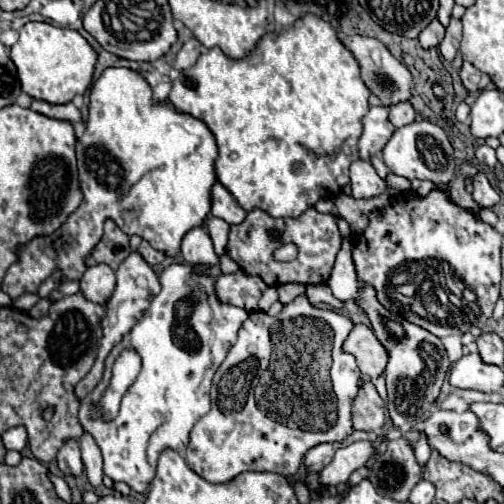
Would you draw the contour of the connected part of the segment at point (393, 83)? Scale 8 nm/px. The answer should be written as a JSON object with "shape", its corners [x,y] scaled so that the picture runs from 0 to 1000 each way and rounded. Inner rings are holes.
{"shape":[[[702,69],[702,73],[683,73],[679,77],[683,89],[702,105],[702,113],[714,125],[718,137],[718,157],[730,169],[730,177],[754,192],[754,200],[774,212],[782,204],[794,200],[810,200],[821,185],[821,169],[817,169],[817,149],[806,137],[806,129],[798,121],[790,121],[750,77],[738,73],[718,73],[718,69]]]}

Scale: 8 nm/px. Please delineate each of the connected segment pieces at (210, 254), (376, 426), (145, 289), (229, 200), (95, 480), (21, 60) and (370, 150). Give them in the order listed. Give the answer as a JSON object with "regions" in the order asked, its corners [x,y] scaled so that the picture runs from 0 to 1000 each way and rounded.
{"regions":[[[[405,450],[377,454],[357,486],[357,502],[377,526],[429,526],[433,506],[425,502],[421,474]]],[[[714,752],[710,784],[698,796],[698,843],[702,851],[718,855],[754,855],[766,827],[766,800],[754,792],[750,776],[742,772],[738,752]]],[[[262,498],[234,530],[230,538],[230,573],[222,581],[222,589],[214,593],[210,601],[210,629],[202,633],[202,685],[198,685],[198,696],[194,696],[194,708],[190,708],[190,720],[187,728],[179,732],[179,740],[155,760],[151,768],[151,784],[163,788],[171,780],[179,780],[198,756],[202,756],[202,740],[206,740],[206,712],[214,708],[214,700],[222,696],[222,688],[230,681],[242,677],[242,669],[266,649],[266,641],[282,629],[286,613],[294,613],[302,589],[317,577],[317,558],[313,558],[313,546],[302,538],[302,530],[282,514],[282,506],[274,498]]],[[[429,359],[421,367],[417,391],[421,391],[421,415],[417,415],[417,423],[425,431],[437,431],[437,435],[444,435],[456,446],[484,438],[488,419],[468,403],[468,395],[456,387],[456,379],[437,359]]],[[[167,859],[159,867],[159,895],[163,895],[163,915],[175,938],[175,954],[187,966],[202,962],[202,903],[190,875],[179,867],[179,859]]],[[[87,42],[52,46],[40,58],[40,77],[20,93],[20,117],[36,137],[44,181],[95,204],[135,204],[147,188],[171,185],[183,161],[190,113],[190,101],[155,62],[111,54]]],[[[734,212],[718,244],[722,244],[722,264],[710,280],[710,300],[714,315],[734,319],[738,308],[750,308],[762,296],[786,252],[770,240],[766,212]]]]}

